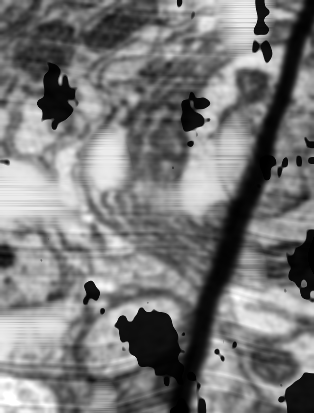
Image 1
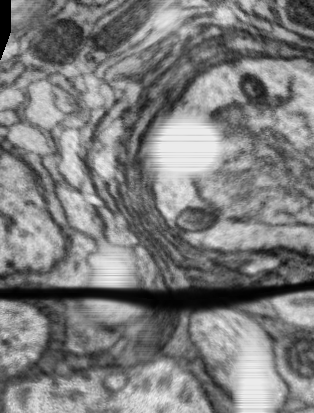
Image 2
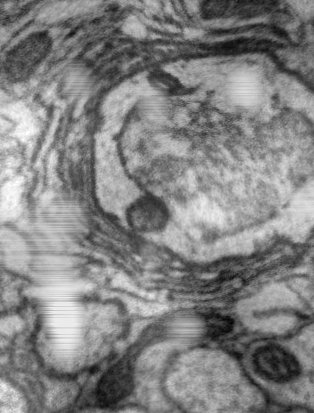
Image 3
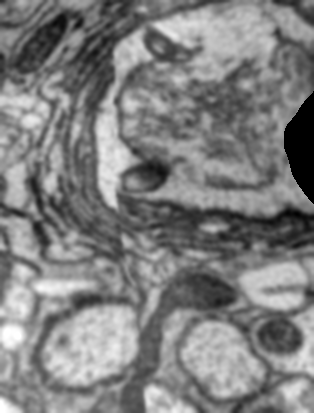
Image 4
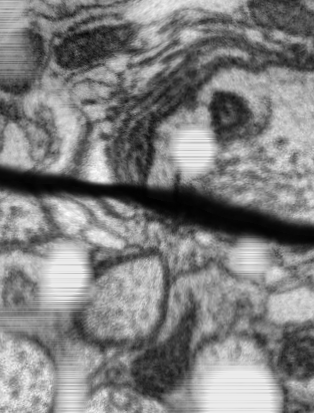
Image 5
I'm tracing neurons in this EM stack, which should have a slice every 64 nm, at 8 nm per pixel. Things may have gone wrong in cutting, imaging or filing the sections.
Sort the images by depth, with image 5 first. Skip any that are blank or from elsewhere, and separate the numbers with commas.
5, 1, 2, 4, 3

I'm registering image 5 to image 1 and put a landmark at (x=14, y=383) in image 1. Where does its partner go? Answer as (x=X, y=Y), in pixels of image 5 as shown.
(x=9, y=342)

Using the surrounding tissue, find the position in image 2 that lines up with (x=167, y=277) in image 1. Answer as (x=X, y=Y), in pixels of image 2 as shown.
(x=156, y=281)

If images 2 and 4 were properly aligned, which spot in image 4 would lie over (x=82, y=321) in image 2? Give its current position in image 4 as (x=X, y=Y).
(x=56, y=394)

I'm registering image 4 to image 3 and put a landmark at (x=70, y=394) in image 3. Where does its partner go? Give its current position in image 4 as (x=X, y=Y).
(x=84, y=406)

